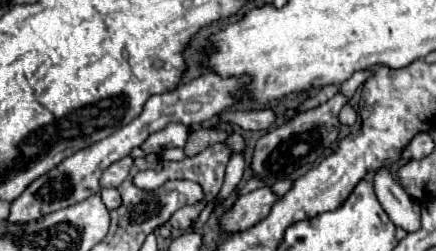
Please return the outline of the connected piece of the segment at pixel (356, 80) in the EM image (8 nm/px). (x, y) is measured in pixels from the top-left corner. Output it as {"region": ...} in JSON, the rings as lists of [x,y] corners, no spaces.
{"region":[[[361,70],[361,72],[355,72],[349,80],[345,80],[345,82],[341,84],[341,92],[343,92],[343,94],[349,94],[349,98],[351,98],[351,96],[355,94],[355,90],[357,90],[357,88],[359,88],[359,86],[361,86],[361,84],[363,84],[363,82],[371,76],[371,74],[373,74],[371,70]]]}

